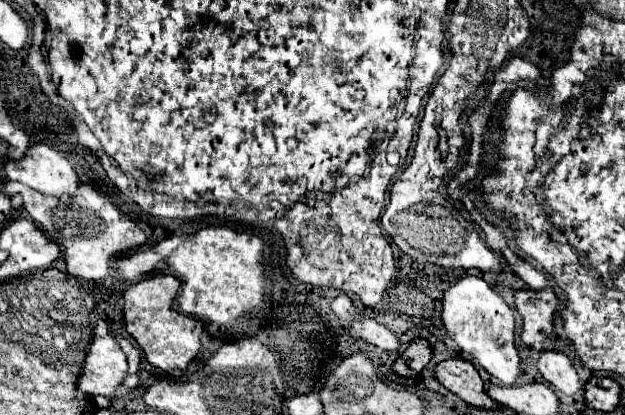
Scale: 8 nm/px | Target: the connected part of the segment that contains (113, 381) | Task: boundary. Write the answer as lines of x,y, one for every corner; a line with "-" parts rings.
95,337
79,379
79,389
91,397
113,397
127,375
127,357
113,337

